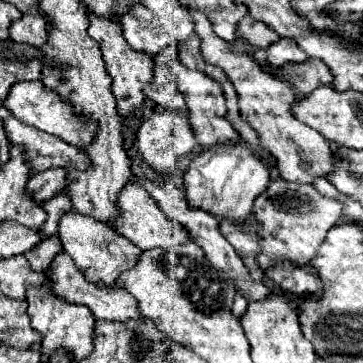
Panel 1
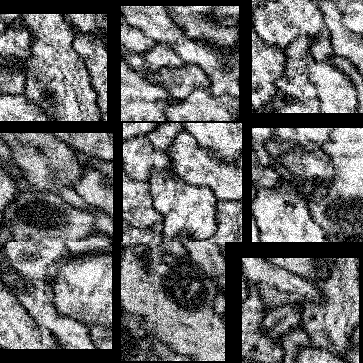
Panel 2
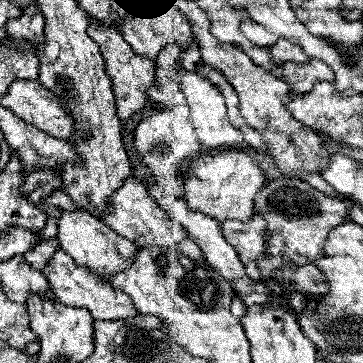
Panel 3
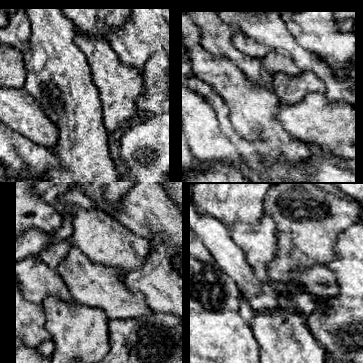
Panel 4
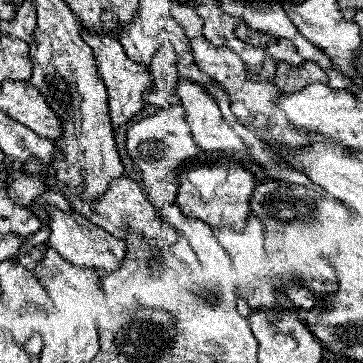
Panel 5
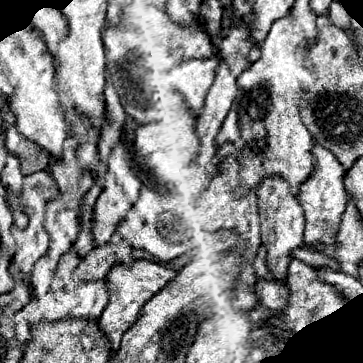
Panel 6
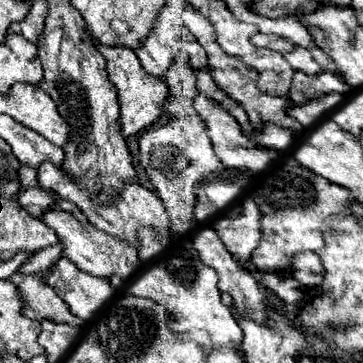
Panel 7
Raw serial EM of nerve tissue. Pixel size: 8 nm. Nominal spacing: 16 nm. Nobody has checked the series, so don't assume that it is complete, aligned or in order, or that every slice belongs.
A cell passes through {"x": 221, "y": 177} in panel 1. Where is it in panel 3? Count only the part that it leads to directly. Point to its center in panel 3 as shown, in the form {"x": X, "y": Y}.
{"x": 224, "y": 186}

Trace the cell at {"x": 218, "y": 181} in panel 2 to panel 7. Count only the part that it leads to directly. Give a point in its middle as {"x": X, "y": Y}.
{"x": 91, "y": 299}

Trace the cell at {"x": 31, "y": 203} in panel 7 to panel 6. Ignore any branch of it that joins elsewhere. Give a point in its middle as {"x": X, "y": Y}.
{"x": 273, "y": 294}

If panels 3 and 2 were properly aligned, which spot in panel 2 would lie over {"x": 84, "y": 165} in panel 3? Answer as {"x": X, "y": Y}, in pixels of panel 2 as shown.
{"x": 322, "y": 301}

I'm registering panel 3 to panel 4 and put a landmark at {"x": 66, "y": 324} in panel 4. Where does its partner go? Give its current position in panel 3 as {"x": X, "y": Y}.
{"x": 50, "y": 325}

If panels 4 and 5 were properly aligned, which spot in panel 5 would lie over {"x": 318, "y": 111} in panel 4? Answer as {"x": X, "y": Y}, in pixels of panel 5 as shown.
{"x": 321, "y": 101}

